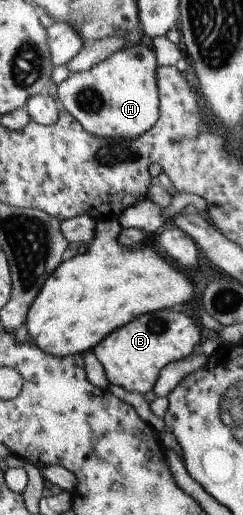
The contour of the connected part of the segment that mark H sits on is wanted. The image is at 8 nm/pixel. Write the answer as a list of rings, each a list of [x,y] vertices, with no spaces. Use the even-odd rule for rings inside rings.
[[[144,40],[114,52],[90,69],[71,73],[53,93],[60,107],[68,110],[88,133],[101,138],[134,139],[159,120],[158,67],[155,51]]]

